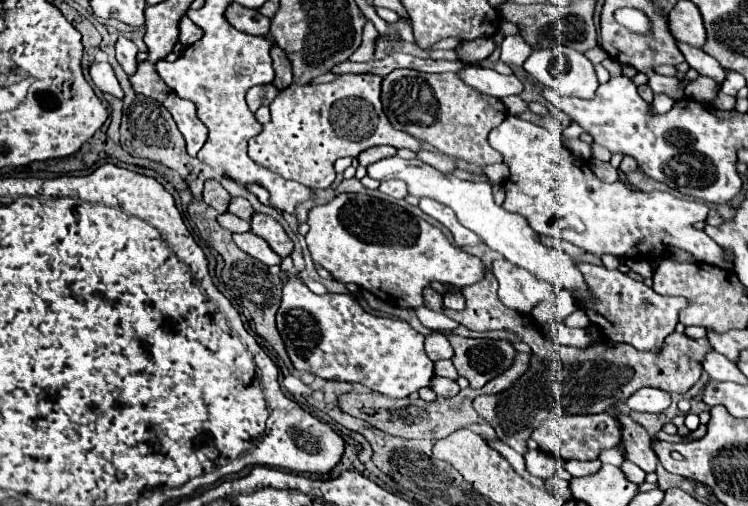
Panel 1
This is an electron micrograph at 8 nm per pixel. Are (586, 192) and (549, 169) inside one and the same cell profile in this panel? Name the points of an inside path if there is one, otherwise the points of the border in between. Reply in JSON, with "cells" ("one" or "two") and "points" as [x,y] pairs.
{"cells":"one","points":[[570,179]]}

